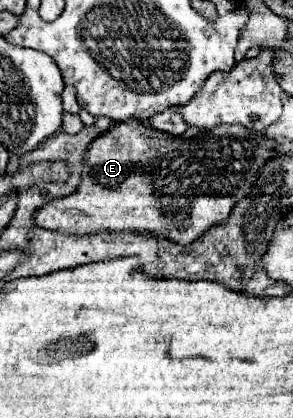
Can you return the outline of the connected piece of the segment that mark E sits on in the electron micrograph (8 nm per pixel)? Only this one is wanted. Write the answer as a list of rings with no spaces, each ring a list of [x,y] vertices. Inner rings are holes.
[[[128,121],[128,123],[118,123],[114,129],[106,131],[104,135],[100,135],[96,141],[92,141],[92,149],[88,149],[84,161],[86,161],[86,167],[84,167],[84,173],[82,173],[82,183],[80,183],[80,189],[76,193],[72,193],[72,197],[64,197],[62,201],[50,201],[44,209],[38,209],[36,211],[36,225],[42,227],[42,229],[50,229],[50,231],[62,231],[66,235],[94,235],[94,233],[102,233],[102,231],[110,231],[110,233],[154,233],[154,235],[162,235],[178,245],[190,245],[192,241],[200,239],[208,229],[216,227],[216,225],[224,225],[228,221],[228,215],[232,211],[232,207],[236,205],[238,199],[242,197],[248,197],[250,195],[250,189],[258,177],[258,171],[266,165],[268,159],[272,159],[276,155],[276,149],[270,147],[266,141],[266,135],[262,131],[250,131],[250,129],[244,129],[242,125],[216,125],[214,129],[204,129],[204,131],[198,131],[196,135],[186,135],[186,137],[172,137],[168,133],[160,133],[148,125],[144,125],[142,121]]]

